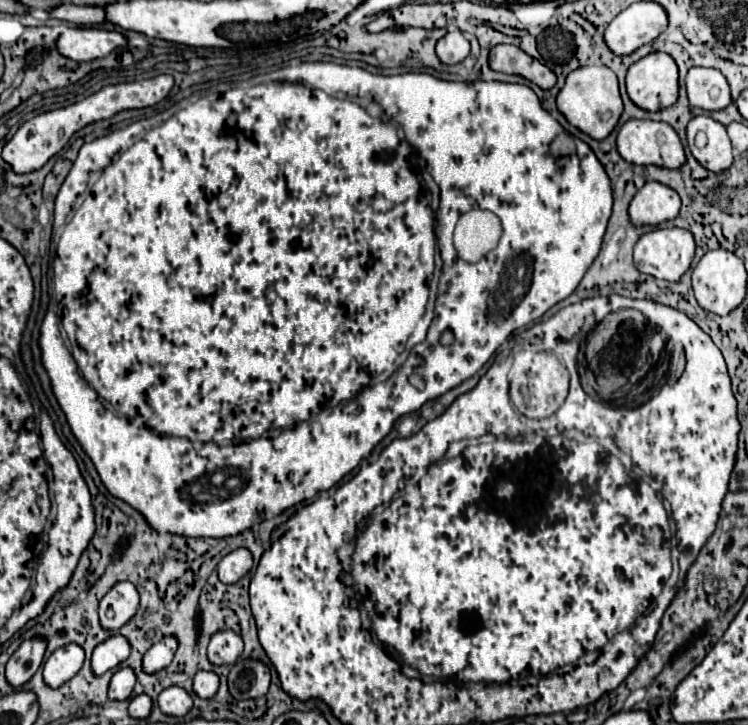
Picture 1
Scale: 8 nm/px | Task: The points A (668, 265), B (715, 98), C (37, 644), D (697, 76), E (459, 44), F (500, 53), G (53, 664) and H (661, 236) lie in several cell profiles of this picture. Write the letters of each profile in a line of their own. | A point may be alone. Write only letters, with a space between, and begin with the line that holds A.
A H
B D
C
E
F
G

